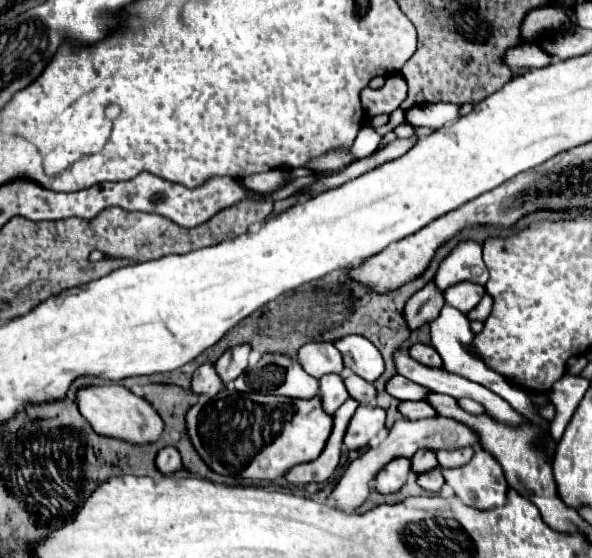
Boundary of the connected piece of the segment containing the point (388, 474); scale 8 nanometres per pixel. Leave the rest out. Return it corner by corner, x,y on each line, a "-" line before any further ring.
393,459
371,481
371,489
377,491
377,493
381,493
381,495
397,493
405,485
407,477
409,477
409,459

